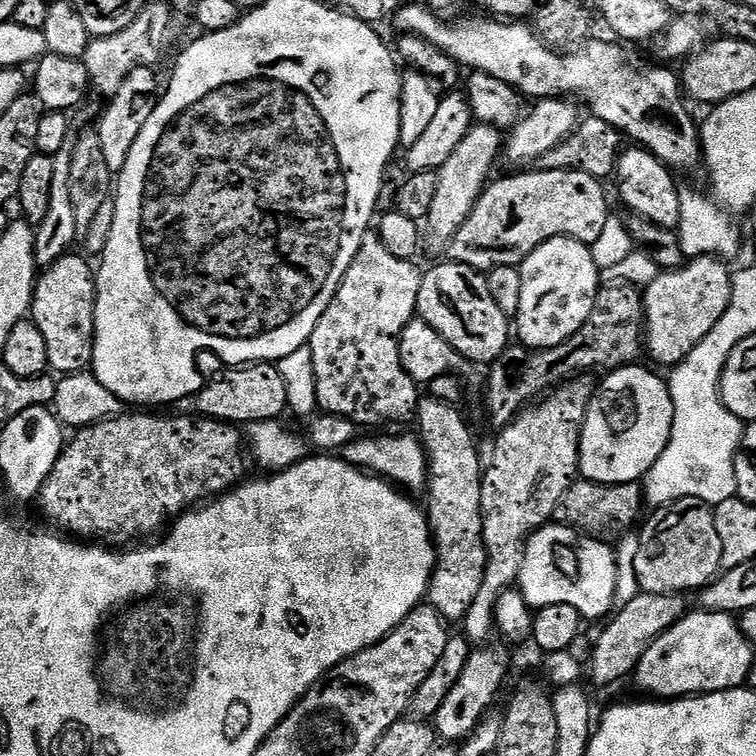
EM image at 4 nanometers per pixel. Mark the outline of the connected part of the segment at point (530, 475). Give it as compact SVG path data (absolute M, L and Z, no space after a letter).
M585 374L556 385L543 399L529 404L510 424L499 429L497 436L500 437L492 448L492 457L489 460L487 457L486 467L483 469L480 505L488 561L482 586L478 586L478 594L474 597L474 606L470 606L462 621L463 635L467 636L469 641L484 642L491 637L488 635L493 635L496 626L496 603L503 592L509 591L519 581L525 544L534 532L555 517L558 502L562 502L562 494L566 494L566 490L577 479L580 470L580 435L594 395L592 379L591 375Z

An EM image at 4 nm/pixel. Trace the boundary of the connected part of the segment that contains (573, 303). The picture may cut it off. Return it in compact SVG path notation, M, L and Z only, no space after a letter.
M559 236L538 246L538 250L527 256L519 269L520 301L514 314L514 332L520 335L519 343L525 348L553 348L569 340L590 318L602 287L602 272L594 262L591 247L568 236Z

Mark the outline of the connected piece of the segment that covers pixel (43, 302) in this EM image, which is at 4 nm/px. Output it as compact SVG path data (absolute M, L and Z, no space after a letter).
M69 254L58 258L35 279L30 318L38 326L38 330L42 330L42 338L46 338L48 366L56 374L82 372L92 363L92 343L96 337L96 278L93 265L91 268L87 264L89 261L83 255L80 256Z

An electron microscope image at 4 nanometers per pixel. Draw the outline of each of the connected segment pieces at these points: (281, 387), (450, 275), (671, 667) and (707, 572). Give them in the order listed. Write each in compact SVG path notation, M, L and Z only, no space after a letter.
M261 362L232 366L224 371L228 372L214 377L213 380L211 377L196 393L194 403L197 410L195 411L201 417L223 420L225 424L233 426L247 426L263 420L280 420L283 412L289 411L286 386L275 363Z
M443 263L434 265L420 277L416 303L419 319L434 326L434 330L438 330L438 334L442 334L442 338L446 338L446 342L450 342L450 346L454 346L454 350L462 353L473 365L490 366L510 346L509 313L504 312L496 301L485 273L465 264Z
M689 611L672 628L668 628L642 654L634 673L634 681L652 698L683 698L698 696L709 692L726 692L729 688L739 688L750 674L754 662L754 649L747 638L740 633L740 626L735 615L727 612Z
M682 498L651 513L636 540L634 574L641 592L650 594L695 593L717 579L721 571L722 542L714 526L713 505L698 498Z

